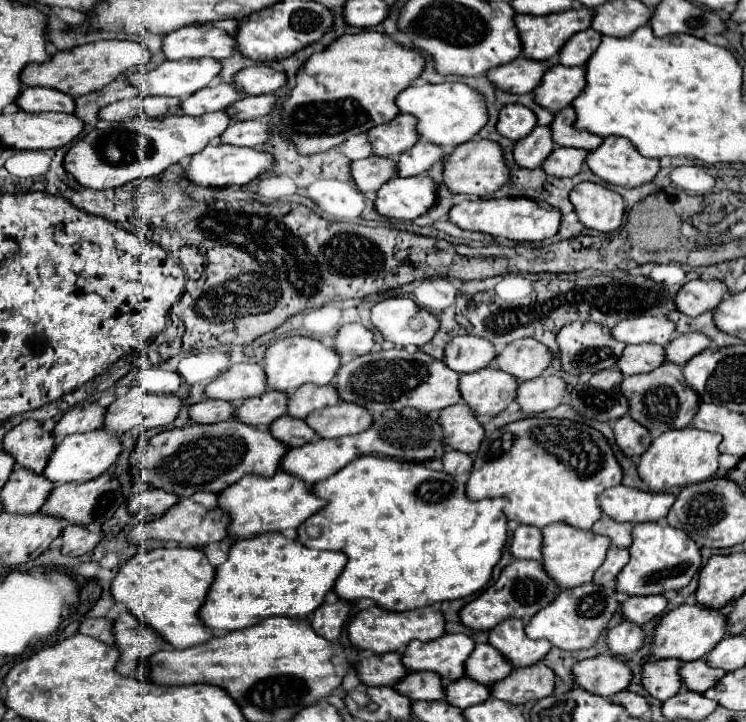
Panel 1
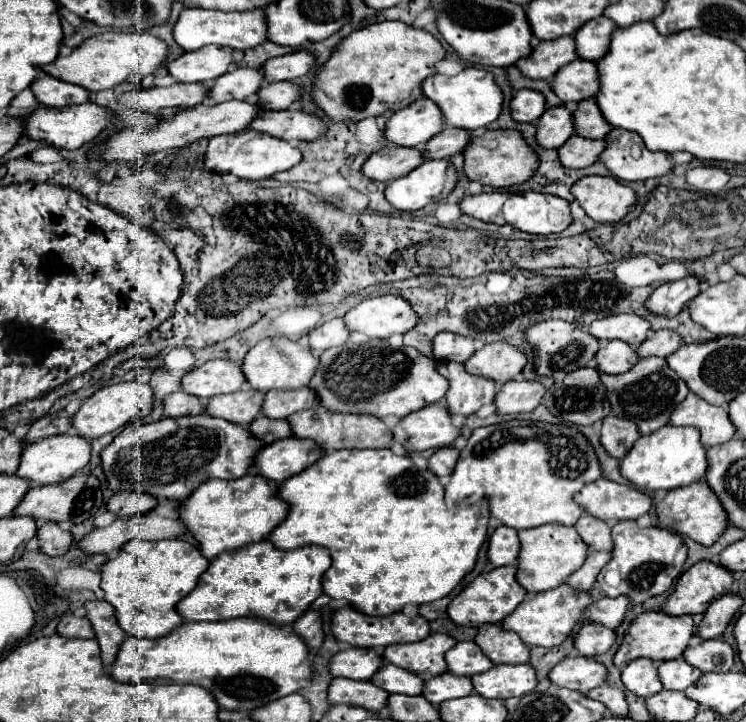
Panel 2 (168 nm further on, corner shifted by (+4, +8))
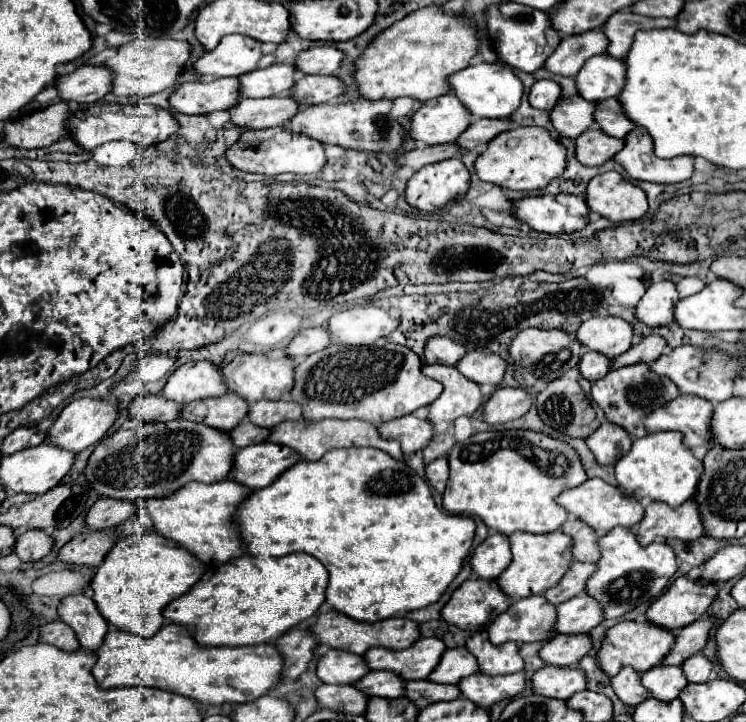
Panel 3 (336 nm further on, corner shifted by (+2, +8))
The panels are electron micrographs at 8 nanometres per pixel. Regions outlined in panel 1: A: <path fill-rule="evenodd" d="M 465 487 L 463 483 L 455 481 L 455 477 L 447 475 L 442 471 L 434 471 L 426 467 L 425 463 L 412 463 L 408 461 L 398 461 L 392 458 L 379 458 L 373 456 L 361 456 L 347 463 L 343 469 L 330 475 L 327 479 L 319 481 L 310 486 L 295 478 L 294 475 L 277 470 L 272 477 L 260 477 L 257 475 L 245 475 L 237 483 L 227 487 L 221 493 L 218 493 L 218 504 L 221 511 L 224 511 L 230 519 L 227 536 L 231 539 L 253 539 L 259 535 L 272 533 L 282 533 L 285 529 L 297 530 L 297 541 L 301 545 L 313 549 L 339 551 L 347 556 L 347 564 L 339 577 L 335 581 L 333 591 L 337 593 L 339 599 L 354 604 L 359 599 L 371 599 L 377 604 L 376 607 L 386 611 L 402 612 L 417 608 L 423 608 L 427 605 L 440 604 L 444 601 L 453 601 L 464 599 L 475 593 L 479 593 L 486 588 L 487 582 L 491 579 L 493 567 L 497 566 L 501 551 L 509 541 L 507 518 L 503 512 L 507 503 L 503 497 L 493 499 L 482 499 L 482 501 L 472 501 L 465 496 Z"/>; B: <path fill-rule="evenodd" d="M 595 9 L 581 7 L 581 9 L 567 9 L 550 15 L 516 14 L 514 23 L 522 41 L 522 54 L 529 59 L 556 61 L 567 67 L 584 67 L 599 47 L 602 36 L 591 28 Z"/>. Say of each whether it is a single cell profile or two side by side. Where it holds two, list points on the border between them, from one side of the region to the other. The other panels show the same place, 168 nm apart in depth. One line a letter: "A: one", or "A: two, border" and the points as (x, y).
A: two, border (310, 486), (309, 489), (323, 502), (323, 505), (295, 529)
B: two, border (590, 28), (576, 32), (560, 48), (556, 57)

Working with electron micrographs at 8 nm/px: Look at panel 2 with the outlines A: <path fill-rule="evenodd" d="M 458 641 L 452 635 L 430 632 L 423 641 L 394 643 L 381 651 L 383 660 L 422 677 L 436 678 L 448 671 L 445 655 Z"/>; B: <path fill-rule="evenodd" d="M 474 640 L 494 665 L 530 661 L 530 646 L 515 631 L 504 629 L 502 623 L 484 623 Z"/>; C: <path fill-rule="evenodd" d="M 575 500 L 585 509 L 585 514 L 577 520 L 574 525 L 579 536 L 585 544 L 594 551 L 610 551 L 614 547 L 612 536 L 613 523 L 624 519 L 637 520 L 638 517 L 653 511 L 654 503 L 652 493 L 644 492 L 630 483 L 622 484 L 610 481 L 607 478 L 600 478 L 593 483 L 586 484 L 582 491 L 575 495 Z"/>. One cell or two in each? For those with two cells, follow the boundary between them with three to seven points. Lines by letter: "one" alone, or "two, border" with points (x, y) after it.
A: one
B: one
C: two, border (585, 513), (599, 518), (612, 523)

